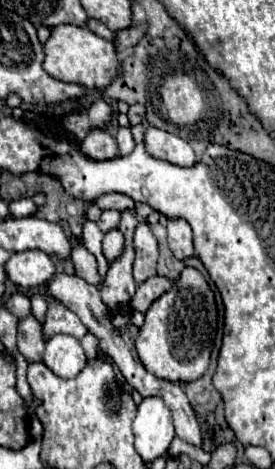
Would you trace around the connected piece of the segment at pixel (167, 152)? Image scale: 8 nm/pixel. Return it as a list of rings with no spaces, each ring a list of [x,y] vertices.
[[[148,127],[144,133],[144,145],[152,157],[168,161],[172,165],[192,167],[196,163],[196,155],[194,155],[192,147],[184,139],[168,133],[168,131]]]

